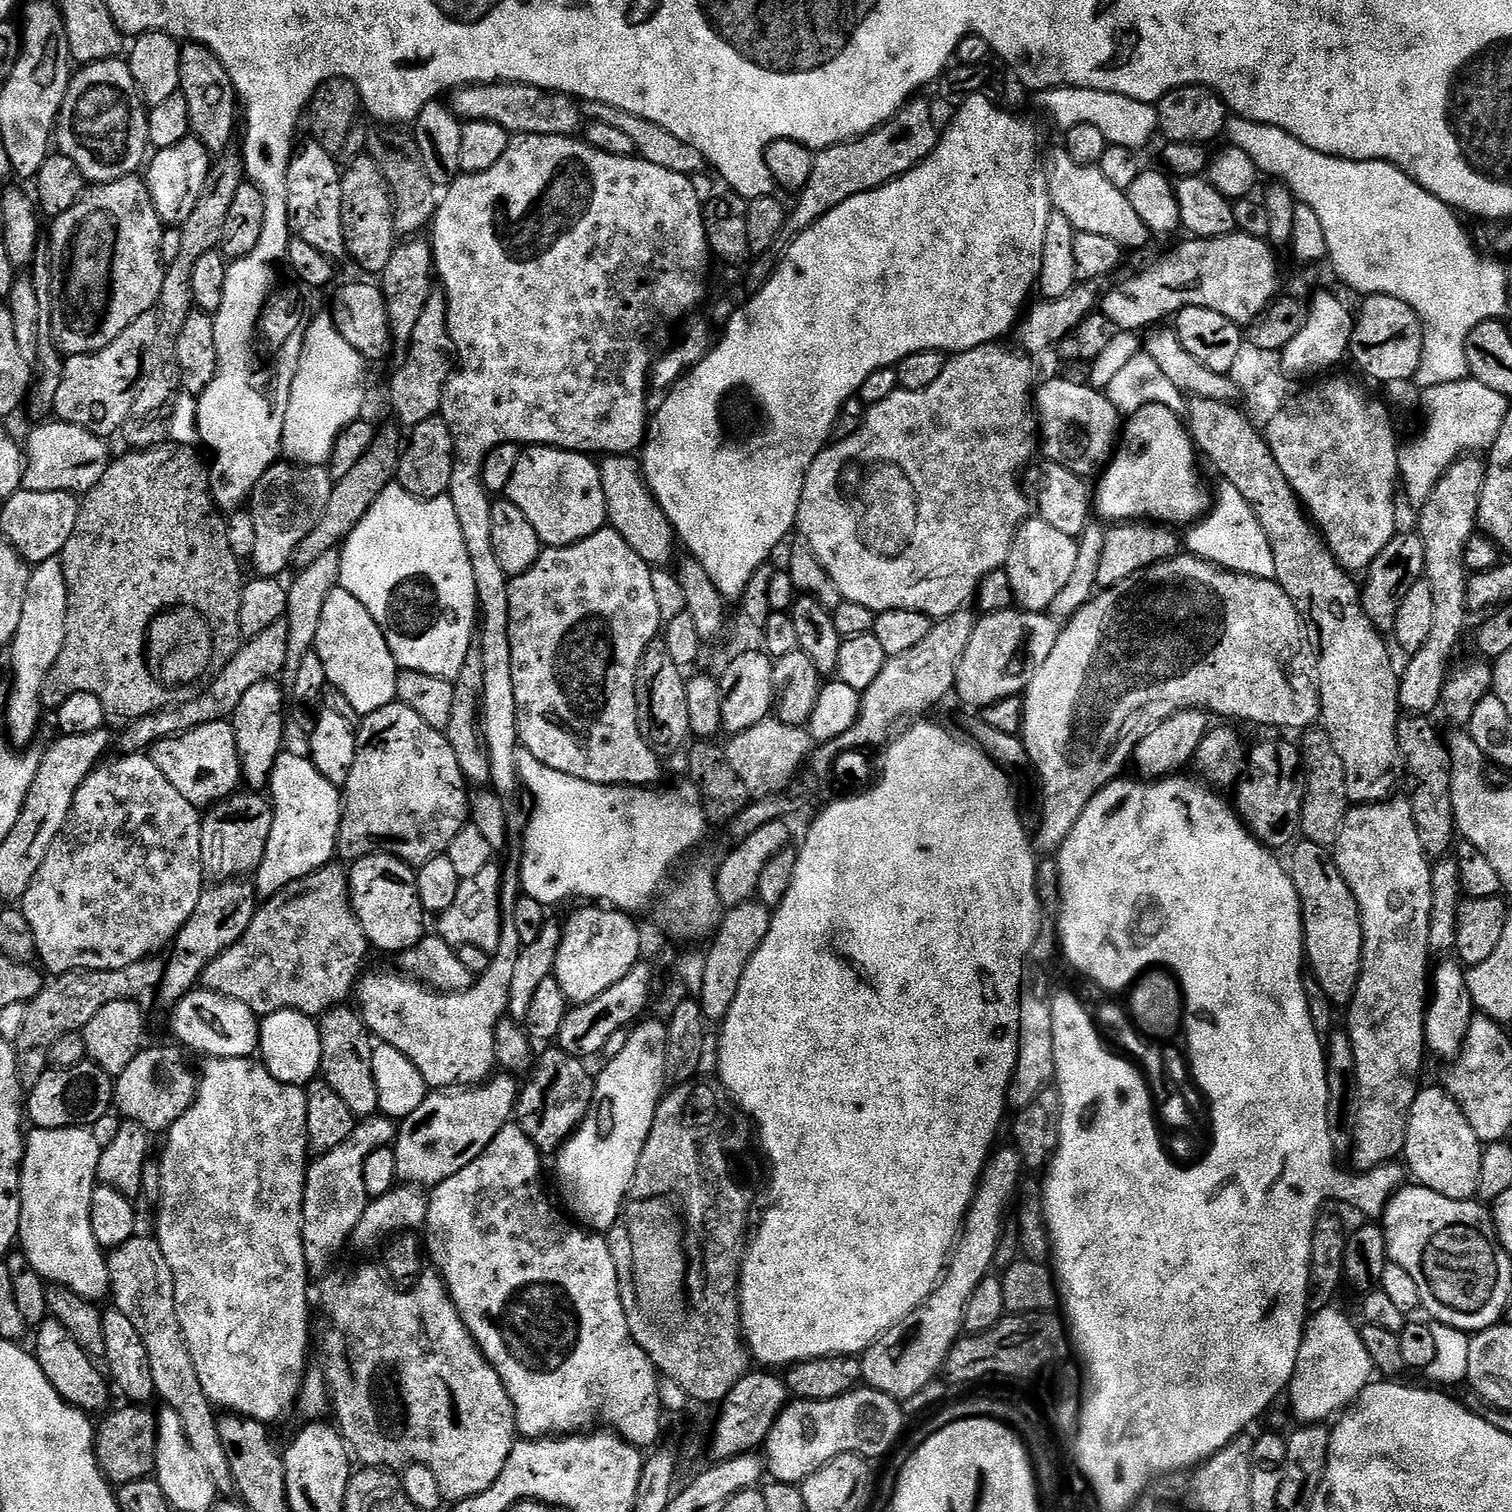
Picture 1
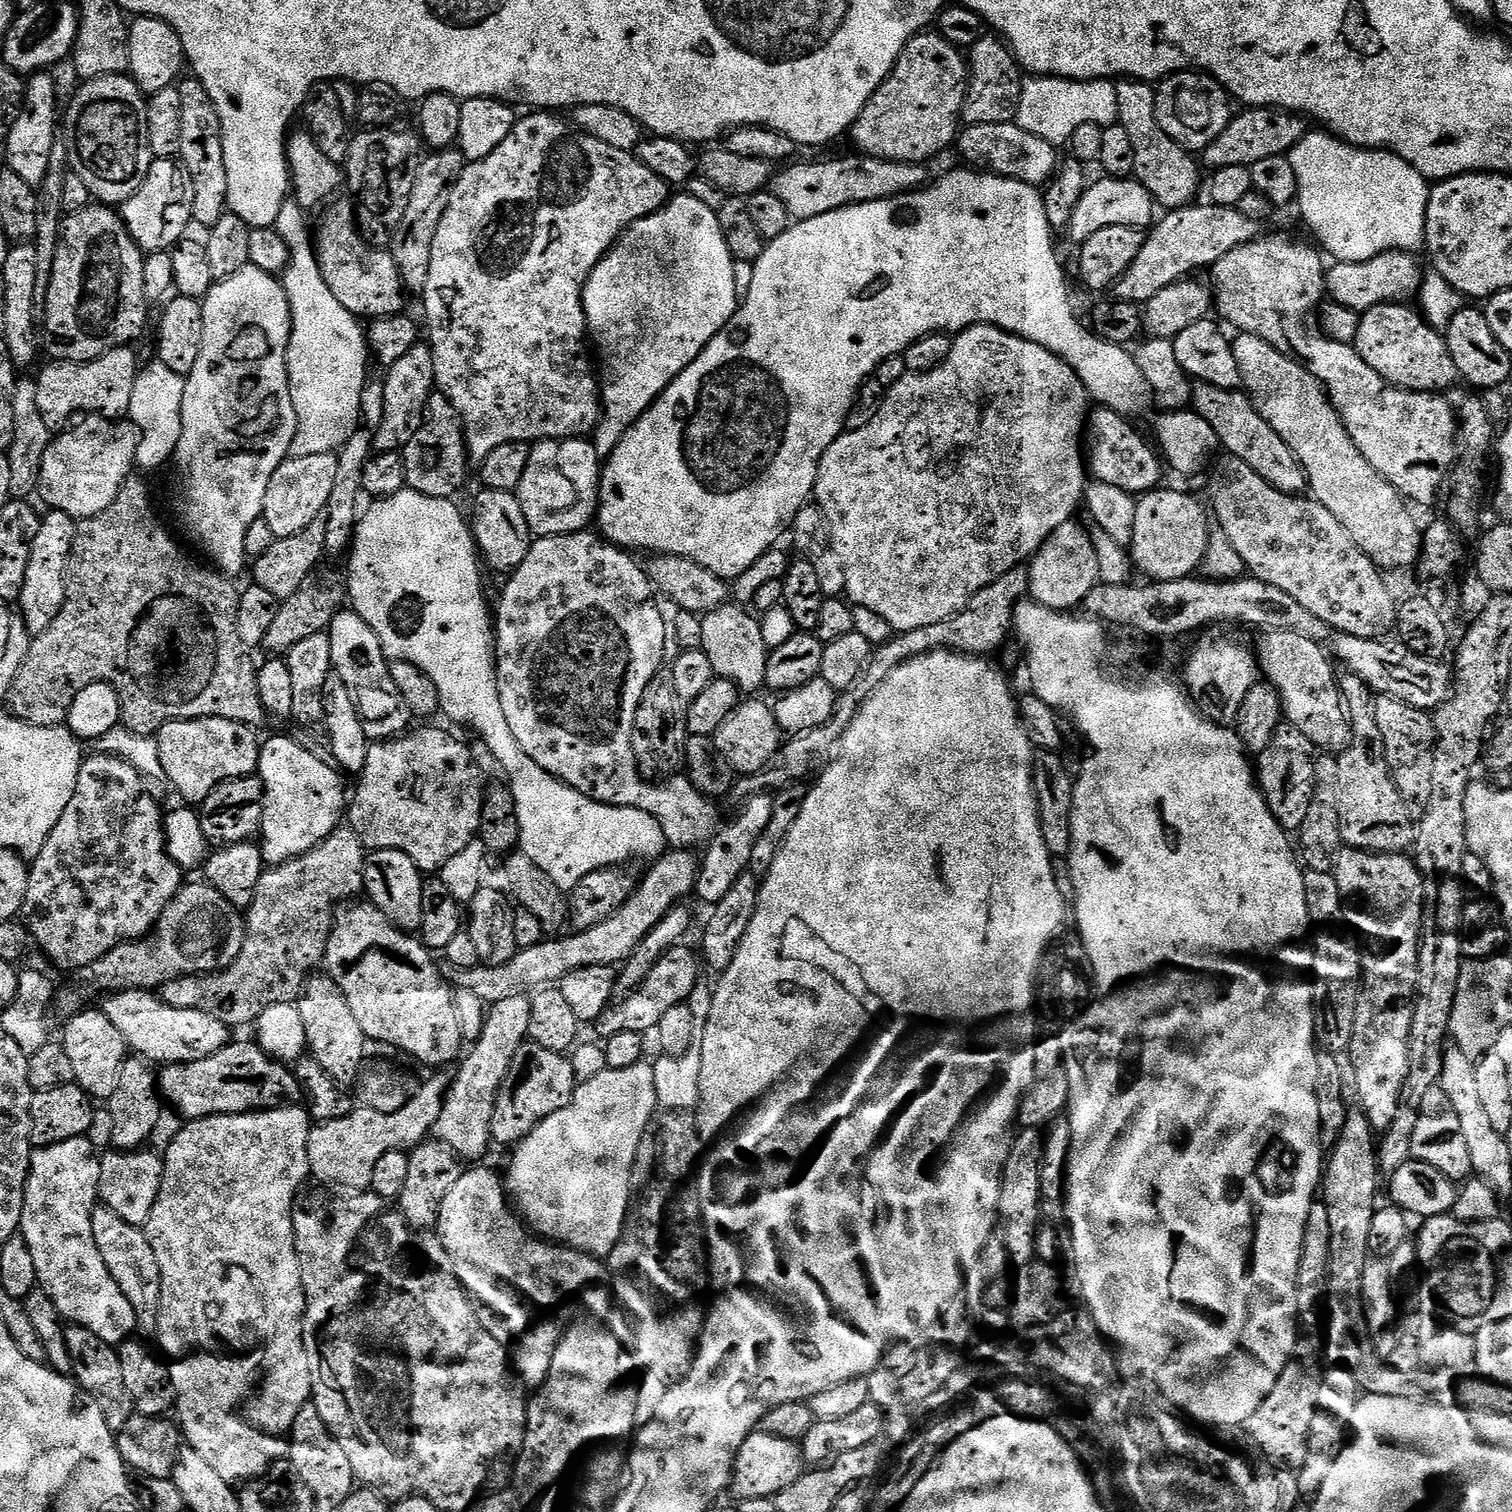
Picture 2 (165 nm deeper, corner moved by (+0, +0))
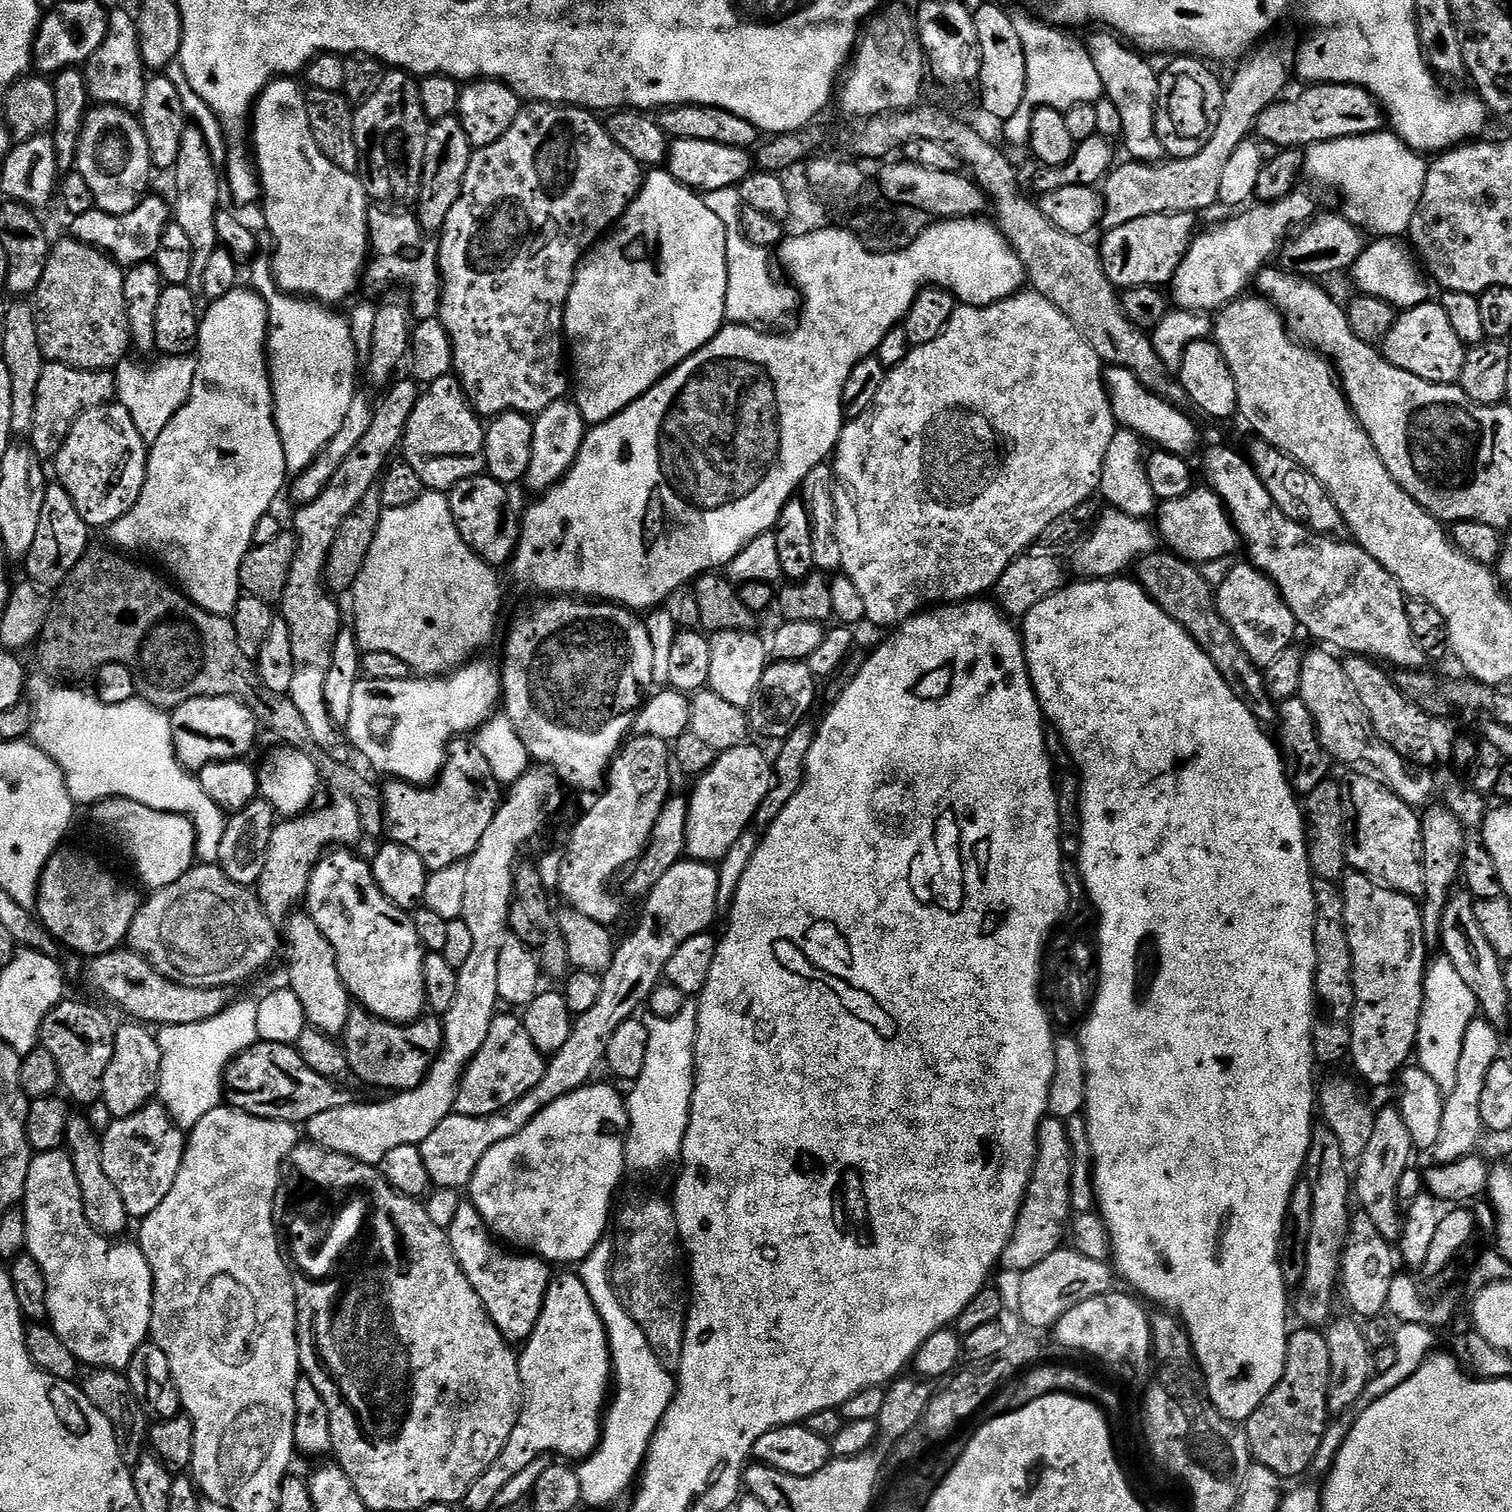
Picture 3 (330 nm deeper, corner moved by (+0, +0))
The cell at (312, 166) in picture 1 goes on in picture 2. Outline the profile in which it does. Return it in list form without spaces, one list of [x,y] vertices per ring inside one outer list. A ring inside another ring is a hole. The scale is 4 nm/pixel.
[[[333,199],[319,213],[320,225],[314,228],[316,257],[326,286],[330,286],[335,300],[357,318],[380,320],[383,316],[401,315],[405,311],[406,289],[391,251],[374,248],[365,240],[356,219],[356,205],[351,199],[340,199]]]

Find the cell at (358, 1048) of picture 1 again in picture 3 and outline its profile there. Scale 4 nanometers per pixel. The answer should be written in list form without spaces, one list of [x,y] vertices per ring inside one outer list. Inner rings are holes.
[[[293,911],[286,923],[288,925],[283,925],[282,936],[287,947],[288,944],[292,947],[288,952],[287,987],[298,997],[298,1002],[302,1002],[307,1027],[317,1028],[322,1034],[333,1038],[343,1037],[350,1014],[354,1011],[354,1001],[342,982],[342,974],[338,974],[334,946],[330,946],[326,934],[318,930],[318,922],[314,922],[307,911]]]

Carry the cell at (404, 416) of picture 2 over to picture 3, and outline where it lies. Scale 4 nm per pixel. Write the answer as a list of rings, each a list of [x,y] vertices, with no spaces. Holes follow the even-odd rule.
[[[397,379],[387,389],[388,397],[375,405],[370,430],[366,430],[358,446],[354,446],[354,451],[344,459],[342,466],[338,466],[338,474],[330,478],[330,486],[326,486],[326,490],[322,490],[314,502],[301,504],[295,509],[296,561],[294,566],[290,566],[290,578],[286,578],[286,590],[278,602],[278,612],[290,630],[290,646],[294,650],[294,679],[286,695],[292,699],[294,706],[298,706],[318,746],[322,746],[322,750],[326,750],[326,754],[337,762],[349,763],[353,759],[354,749],[345,729],[330,718],[330,710],[326,706],[326,673],[330,671],[334,642],[342,630],[342,624],[340,608],[332,601],[333,593],[325,585],[324,567],[342,522],[346,521],[366,492],[378,484],[393,459],[392,451],[401,447],[406,422],[410,422],[410,414],[414,414],[421,391],[417,381]]]

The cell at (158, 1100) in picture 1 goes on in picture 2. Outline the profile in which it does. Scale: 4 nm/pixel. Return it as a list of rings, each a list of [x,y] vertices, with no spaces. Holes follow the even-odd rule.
[[[233,1039],[222,1050],[209,1056],[192,1060],[188,1064],[165,1064],[158,1072],[158,1091],[185,1121],[201,1120],[207,1116],[229,1116],[243,1112],[259,1112],[265,1108],[279,1108],[289,1102],[301,1099],[300,1084],[296,1081],[295,1071],[287,1063],[266,1055],[259,1044],[248,1040]]]

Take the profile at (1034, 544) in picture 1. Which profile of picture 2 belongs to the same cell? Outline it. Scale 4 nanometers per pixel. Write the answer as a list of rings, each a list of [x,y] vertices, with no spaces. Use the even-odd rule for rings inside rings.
[[[1075,519],[1067,520],[1044,540],[1030,561],[1028,591],[1037,604],[1051,608],[1054,612],[1076,610],[1083,605],[1086,594],[1100,583],[1098,554],[1088,536],[1088,529]]]

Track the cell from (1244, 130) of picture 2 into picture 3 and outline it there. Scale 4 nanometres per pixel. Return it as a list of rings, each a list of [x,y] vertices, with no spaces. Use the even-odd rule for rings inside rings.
[[[1314,84],[1305,89],[1293,100],[1281,98],[1262,110],[1255,135],[1273,144],[1273,149],[1307,150],[1311,144],[1374,134],[1385,127],[1384,109],[1365,88],[1353,84]]]

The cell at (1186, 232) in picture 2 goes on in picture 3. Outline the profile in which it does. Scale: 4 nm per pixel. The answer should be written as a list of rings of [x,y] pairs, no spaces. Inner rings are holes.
[[[1339,211],[1328,212],[1325,216],[1317,215],[1311,222],[1303,225],[1285,243],[1282,249],[1282,264],[1287,271],[1294,272],[1297,276],[1324,278],[1320,276],[1332,276],[1335,272],[1347,273],[1352,270],[1365,247],[1366,236],[1362,229],[1354,226]]]

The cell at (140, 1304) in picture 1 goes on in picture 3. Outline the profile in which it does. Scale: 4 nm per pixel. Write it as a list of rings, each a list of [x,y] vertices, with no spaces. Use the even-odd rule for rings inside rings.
[[[73,1115],[64,1134],[64,1144],[68,1155],[72,1158],[86,1222],[90,1222],[95,1232],[100,1232],[109,1238],[117,1238],[116,1236],[122,1235],[127,1230],[130,1217],[126,1206],[122,1206],[122,1198],[119,1197],[118,1190],[114,1190],[114,1182],[110,1182],[110,1178],[106,1178],[106,1170],[102,1170],[100,1136],[88,1125],[83,1115]]]

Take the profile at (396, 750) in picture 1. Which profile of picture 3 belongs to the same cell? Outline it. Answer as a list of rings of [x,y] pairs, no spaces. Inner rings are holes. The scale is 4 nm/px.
[[[456,738],[449,743],[444,768],[433,783],[417,786],[393,779],[387,783],[382,788],[387,839],[414,850],[429,873],[465,863],[482,842],[482,834],[494,822],[494,814],[502,803],[502,786],[494,778],[490,762],[468,738]]]

